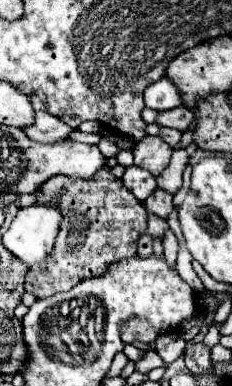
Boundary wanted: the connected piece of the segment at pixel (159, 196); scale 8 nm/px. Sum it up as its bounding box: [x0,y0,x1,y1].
[145,189,173,219]

